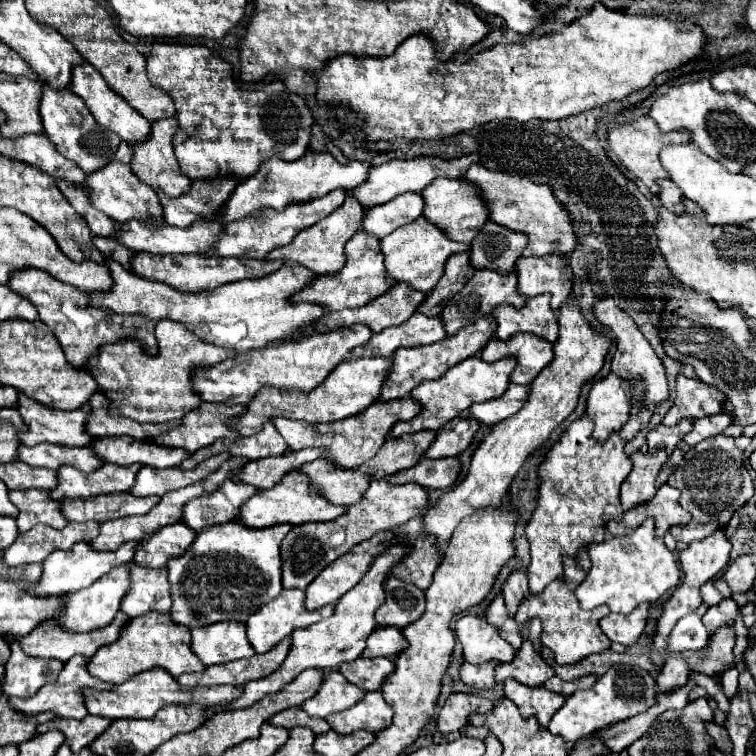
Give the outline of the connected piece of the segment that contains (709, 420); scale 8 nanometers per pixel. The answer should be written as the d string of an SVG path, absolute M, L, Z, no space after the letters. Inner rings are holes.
M718 413L718 415L710 415L710 417L702 417L698 421L694 421L694 429L684 437L684 443L688 445L696 445L708 437L714 437L716 433L722 433L728 425L732 423L732 415L728 419L726 413Z

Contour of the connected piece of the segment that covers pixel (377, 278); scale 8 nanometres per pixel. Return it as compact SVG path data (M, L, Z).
M358 231L348 243L346 243L346 265L342 271L334 275L324 275L312 285L298 291L292 301L308 301L308 303L328 303L328 311L338 311L344 307L362 307L368 301L384 295L388 291L388 277L384 277L384 255L380 253L380 239L372 237L370 233Z

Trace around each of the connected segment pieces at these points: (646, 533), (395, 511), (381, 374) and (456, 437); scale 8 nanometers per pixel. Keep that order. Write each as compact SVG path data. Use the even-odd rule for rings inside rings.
M646 519L632 535L614 537L600 545L590 545L588 555L592 569L584 583L576 587L582 609L608 605L614 613L630 613L640 603L656 603L666 591L680 583L680 569L664 541L654 535L654 519Z
M386 479L372 481L364 499L356 505L350 505L346 513L334 521L326 523L304 523L296 525L282 543L282 585L284 589L306 589L308 583L316 579L316 575L328 567L332 561L342 557L350 547L360 541L370 539L374 533L384 529L398 529L410 519L418 517L428 505L428 491L416 483L392 485Z
M348 359L348 361L342 361L328 375L324 385L312 389L310 393L298 393L294 389L288 393L280 393L280 389L262 389L252 399L252 403L248 403L246 413L236 417L234 429L242 437L246 437L246 435L256 435L258 431L262 431L262 425L270 421L272 417L302 419L308 423L332 423L332 421L358 415L378 401L380 389L386 381L390 367L392 367L392 359Z
M470 413L460 415L458 419L454 419L448 425L444 425L444 429L440 429L440 433L436 435L436 441L430 445L430 449L426 451L424 457L428 457L428 459L440 459L440 457L460 455L472 443L472 439L474 439L474 435L476 435L478 429L480 429L480 423ZM462 419L470 421L470 429L466 433L456 433L456 425Z

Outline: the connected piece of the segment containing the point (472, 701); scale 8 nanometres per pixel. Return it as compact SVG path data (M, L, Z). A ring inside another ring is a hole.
M452 693L440 715L438 715L438 731L442 735L460 731L468 725L470 713L488 713L492 703L488 699L482 699L478 695L466 695L466 693Z

